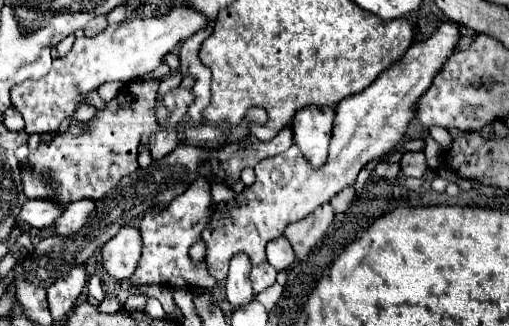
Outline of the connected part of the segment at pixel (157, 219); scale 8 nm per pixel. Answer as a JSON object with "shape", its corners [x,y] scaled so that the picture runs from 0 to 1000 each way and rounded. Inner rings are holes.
{"shape":[[[377,561],[358,598],[338,610],[318,647],[295,647],[275,678],[275,709],[283,733],[279,794],[267,837],[259,844],[259,874],[330,874],[338,887],[417,887],[424,862],[405,831],[405,807],[381,813],[369,788],[369,764],[393,739],[393,709],[409,690],[409,629],[417,629],[417,598],[409,567]]]}

